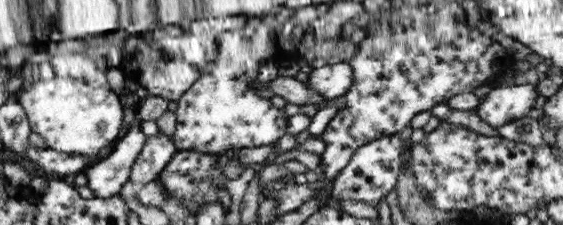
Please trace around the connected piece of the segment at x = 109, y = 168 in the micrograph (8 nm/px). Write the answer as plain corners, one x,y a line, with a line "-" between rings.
136,118
128,125
129,130
114,144
114,150
86,171
88,188
95,197
116,197
130,178
134,160
141,152
148,137
141,129
143,120

